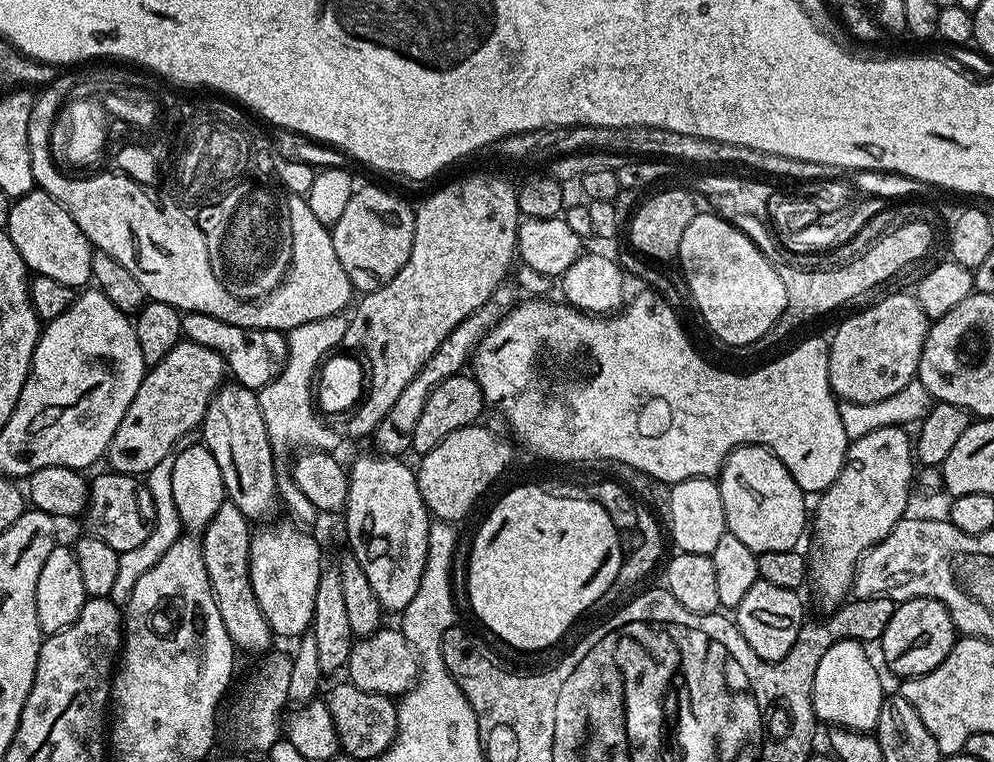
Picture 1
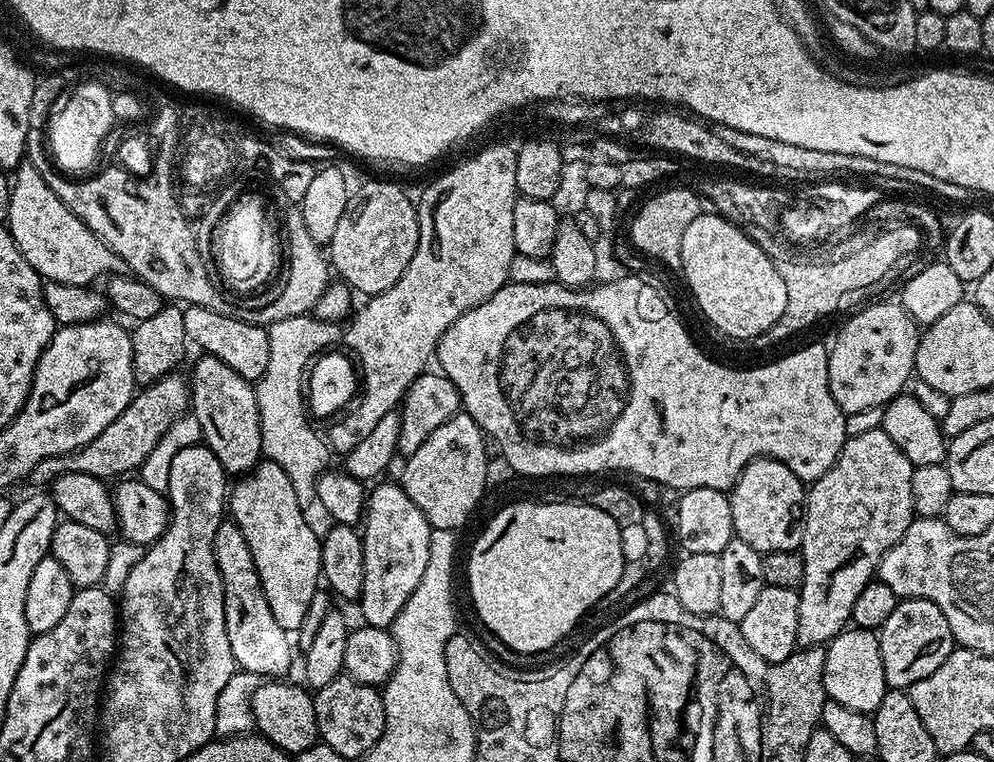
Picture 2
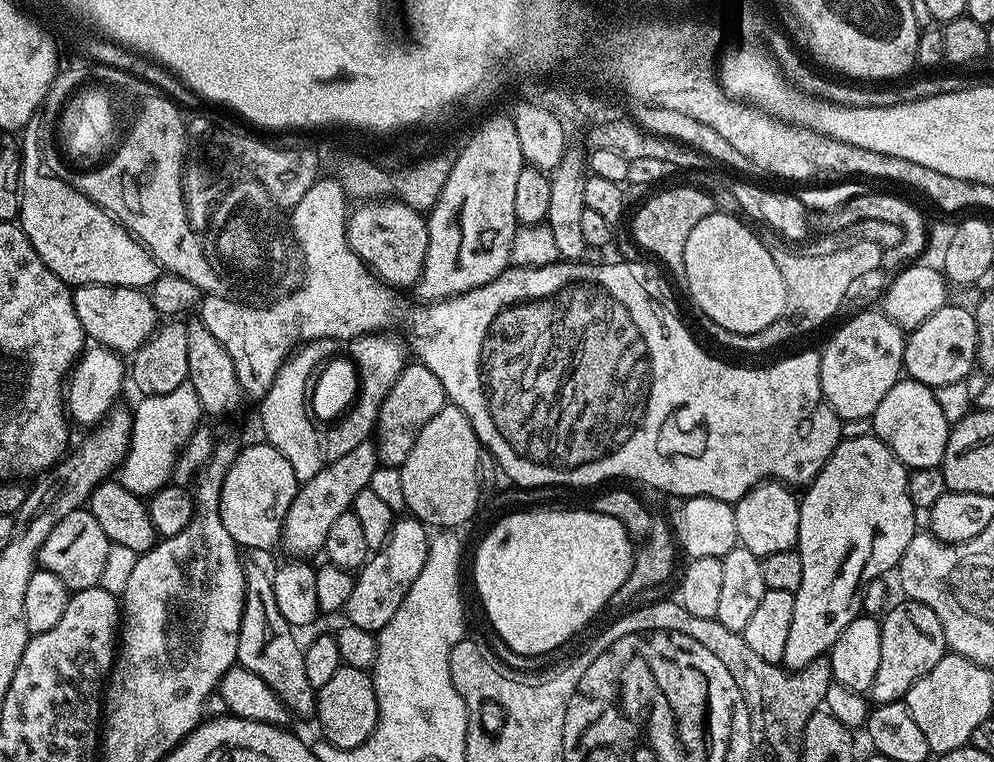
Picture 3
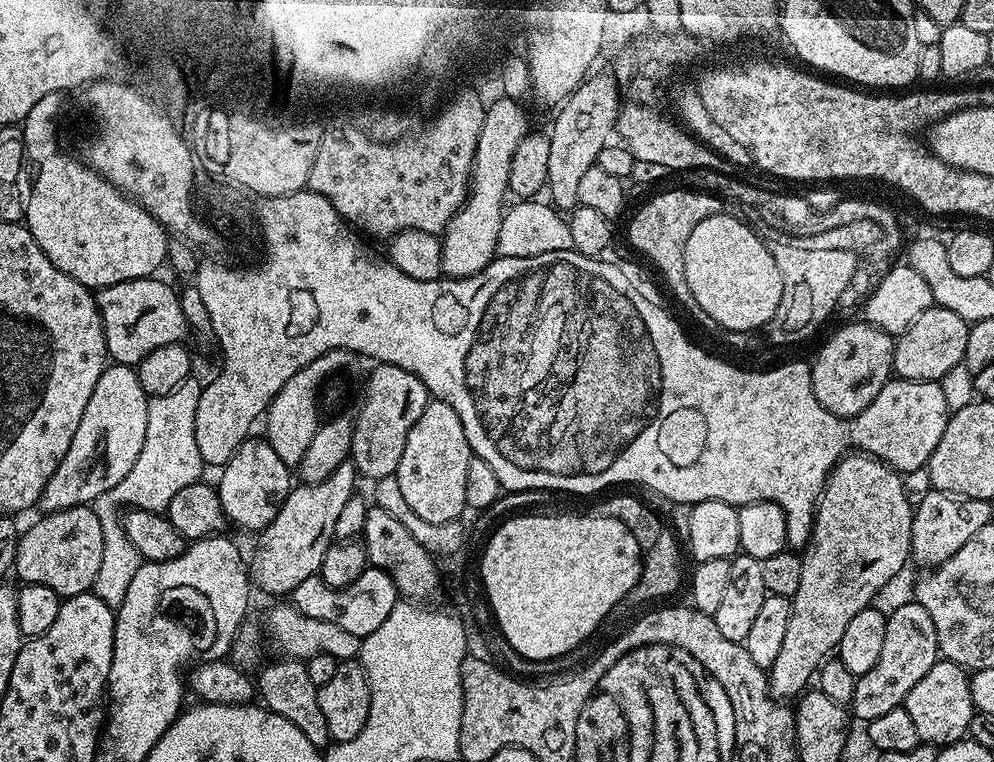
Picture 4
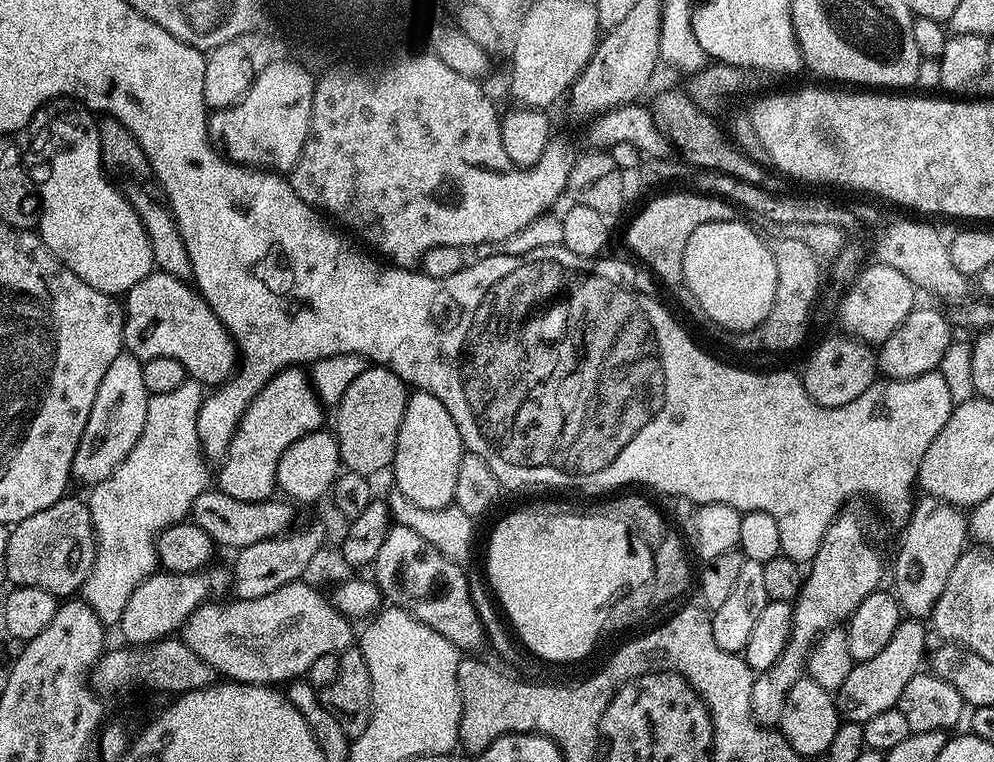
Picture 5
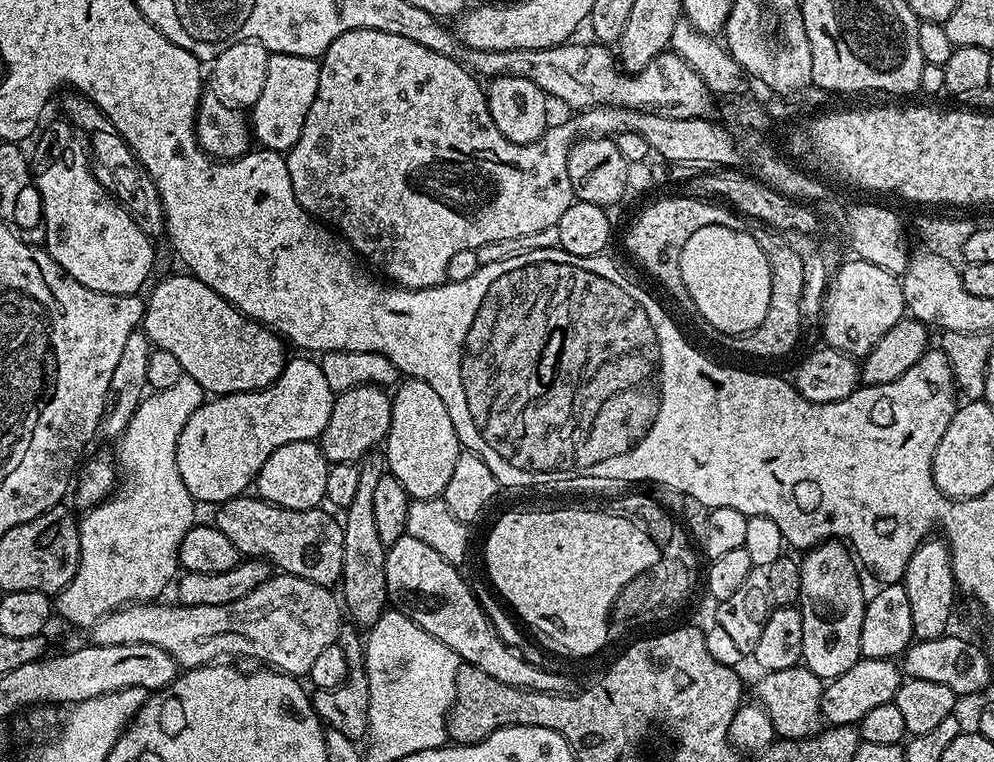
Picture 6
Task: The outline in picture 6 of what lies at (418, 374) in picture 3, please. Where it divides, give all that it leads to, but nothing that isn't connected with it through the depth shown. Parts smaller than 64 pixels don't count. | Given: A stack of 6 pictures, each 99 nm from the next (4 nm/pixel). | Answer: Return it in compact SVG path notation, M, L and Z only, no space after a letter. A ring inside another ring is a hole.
M363 384L339 393L334 410L330 410L330 422L326 422L326 430L322 430L318 441L329 465L356 464L375 449L375 444L383 445L390 430L391 413L391 395L381 385Z

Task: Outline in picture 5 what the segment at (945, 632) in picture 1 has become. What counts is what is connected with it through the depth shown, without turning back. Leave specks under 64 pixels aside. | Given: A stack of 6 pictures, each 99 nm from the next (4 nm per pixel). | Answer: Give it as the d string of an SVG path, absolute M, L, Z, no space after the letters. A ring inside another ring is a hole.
M901 619L898 630L894 630L894 638L886 642L880 653L874 654L874 658L853 663L846 682L842 682L840 689L834 693L836 709L847 723L864 725L870 718L882 714L882 710L899 705L902 690L906 690L910 678L914 678L925 667L926 653L929 651L927 631L929 629L923 620Z

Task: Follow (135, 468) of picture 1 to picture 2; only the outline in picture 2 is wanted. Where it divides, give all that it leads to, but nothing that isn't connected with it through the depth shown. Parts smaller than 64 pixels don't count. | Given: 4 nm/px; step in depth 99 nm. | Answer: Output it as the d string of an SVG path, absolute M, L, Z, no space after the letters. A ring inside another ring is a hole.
M173 374L162 378L154 384L141 387L133 396L132 401L86 446L82 446L76 452L67 452L54 458L44 458L34 466L34 470L27 478L33 489L40 490L43 486L51 485L62 474L94 474L94 478L105 482L115 481L117 478L127 477L135 468L140 468L152 456L152 451L160 444L160 439L172 428L172 423L183 412L187 413L190 408L190 384L180 374Z

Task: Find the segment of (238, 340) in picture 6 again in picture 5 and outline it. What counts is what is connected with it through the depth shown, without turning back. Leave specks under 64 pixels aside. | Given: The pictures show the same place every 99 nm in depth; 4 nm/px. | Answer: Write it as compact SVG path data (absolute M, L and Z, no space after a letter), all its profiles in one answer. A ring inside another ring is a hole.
M153 270L126 293L122 307L124 348L141 362L159 356L178 358L189 377L204 386L219 386L236 371L238 353L232 335L189 281Z

